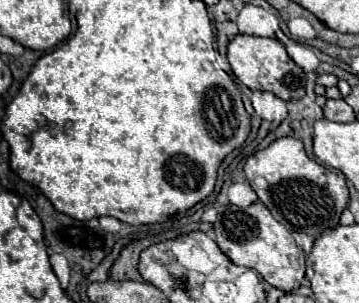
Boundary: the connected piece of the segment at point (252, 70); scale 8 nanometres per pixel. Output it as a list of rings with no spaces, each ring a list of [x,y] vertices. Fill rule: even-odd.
[[[237,34],[227,48],[227,60],[233,74],[251,90],[273,92],[281,100],[299,100],[305,96],[305,72],[287,56],[283,44],[275,38]]]

